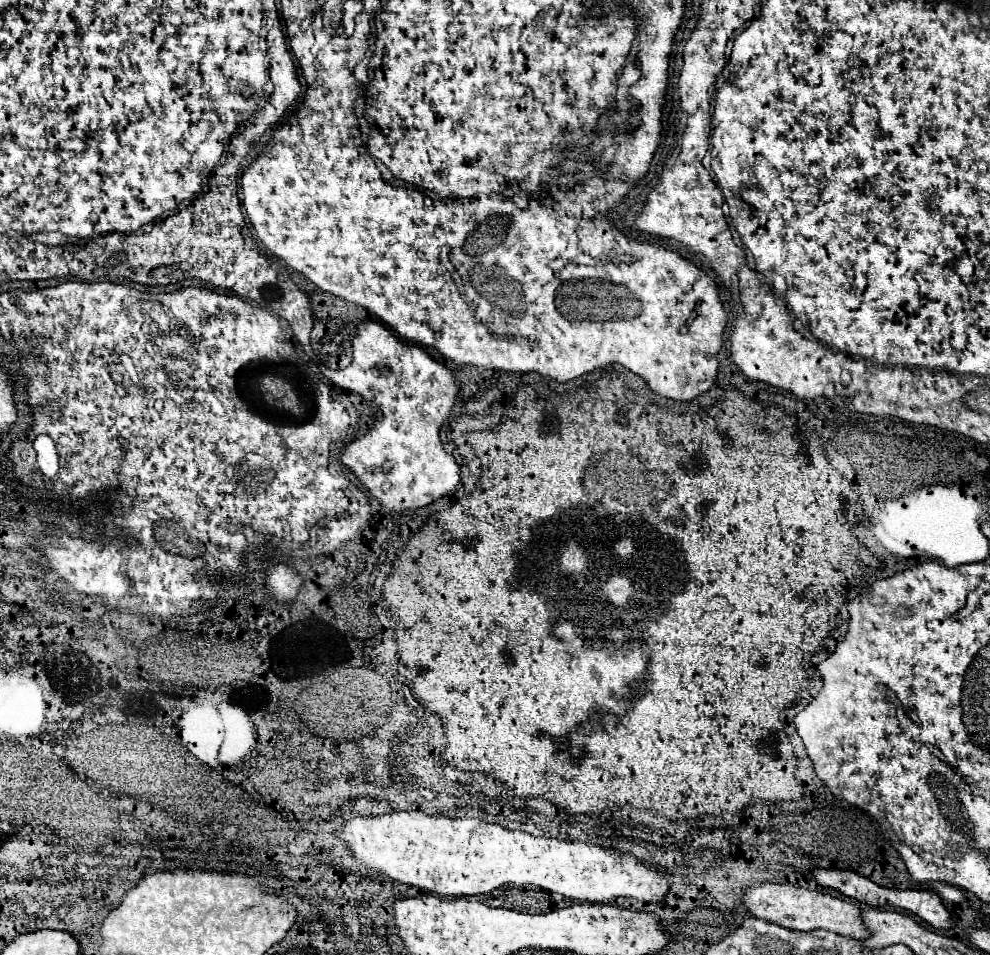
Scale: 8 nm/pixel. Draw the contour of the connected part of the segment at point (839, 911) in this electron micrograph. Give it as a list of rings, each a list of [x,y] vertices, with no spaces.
[[[763,883],[763,885],[747,889],[743,895],[743,903],[755,917],[773,921],[773,923],[789,927],[789,929],[813,931],[813,929],[821,927],[821,929],[829,929],[839,935],[849,935],[853,939],[869,937],[869,929],[863,923],[863,915],[861,915],[859,907],[855,907],[843,899],[825,895],[821,891],[809,891],[809,889],[797,887],[797,885],[789,885],[789,883]]]

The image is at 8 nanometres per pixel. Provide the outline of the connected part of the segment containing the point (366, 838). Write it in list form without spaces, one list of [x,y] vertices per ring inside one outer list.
[[[397,811],[381,817],[353,819],[341,831],[335,833],[343,841],[347,841],[355,859],[365,859],[371,865],[381,865],[381,871],[391,879],[427,889],[431,895],[483,895],[501,887],[505,883],[523,885],[525,879],[531,883],[561,893],[571,899],[593,899],[593,897],[635,897],[647,901],[663,901],[669,893],[671,881],[667,875],[671,871],[659,869],[651,861],[641,861],[631,853],[619,853],[593,843],[579,841],[559,841],[549,837],[533,837],[523,831],[511,831],[497,823],[487,823],[481,819],[459,819],[459,817],[433,817],[419,811]]]

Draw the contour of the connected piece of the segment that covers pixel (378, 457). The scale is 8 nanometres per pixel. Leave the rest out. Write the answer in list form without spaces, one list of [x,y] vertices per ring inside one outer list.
[[[363,321],[361,327],[357,327],[357,335],[353,337],[353,363],[339,371],[325,369],[325,375],[335,385],[359,393],[365,401],[373,403],[383,413],[383,421],[375,421],[375,429],[351,441],[341,457],[343,465],[351,469],[367,487],[367,491],[381,503],[383,513],[397,515],[413,507],[425,507],[457,487],[459,467],[455,465],[453,455],[443,449],[439,439],[439,429],[449,417],[459,393],[459,387],[455,385],[455,373],[449,367],[433,359],[423,347],[399,339],[383,323]]]

